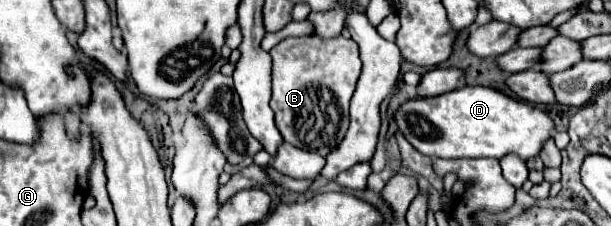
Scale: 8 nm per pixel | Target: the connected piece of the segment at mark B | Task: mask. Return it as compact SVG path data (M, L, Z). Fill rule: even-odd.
M305 35L305 37L287 37L279 41L271 51L273 59L273 97L271 97L271 109L275 113L277 129L299 129L299 147L307 149L311 147L313 137L313 151L329 153L333 145L339 145L347 133L349 127L349 101L355 91L357 79L361 75L361 59L359 59L359 47L353 39L345 37L331 37L323 39L317 35Z

